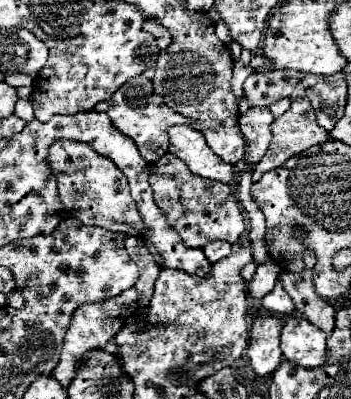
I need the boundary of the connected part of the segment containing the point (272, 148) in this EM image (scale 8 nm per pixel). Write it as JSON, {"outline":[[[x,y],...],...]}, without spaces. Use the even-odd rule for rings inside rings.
{"outline":[[[307,98],[291,100],[291,108],[289,108],[283,116],[275,118],[271,130],[273,130],[273,140],[271,140],[271,144],[269,144],[267,154],[257,162],[257,166],[255,166],[255,170],[253,170],[253,182],[259,180],[263,172],[273,170],[273,168],[285,164],[291,156],[301,154],[301,152],[305,152],[307,148],[311,148],[311,146],[315,146],[315,144],[321,144],[323,140],[329,138],[329,132],[325,132],[325,128],[321,128],[321,126],[317,124],[315,110],[313,110],[313,106],[311,106],[311,102],[309,102]]]}

